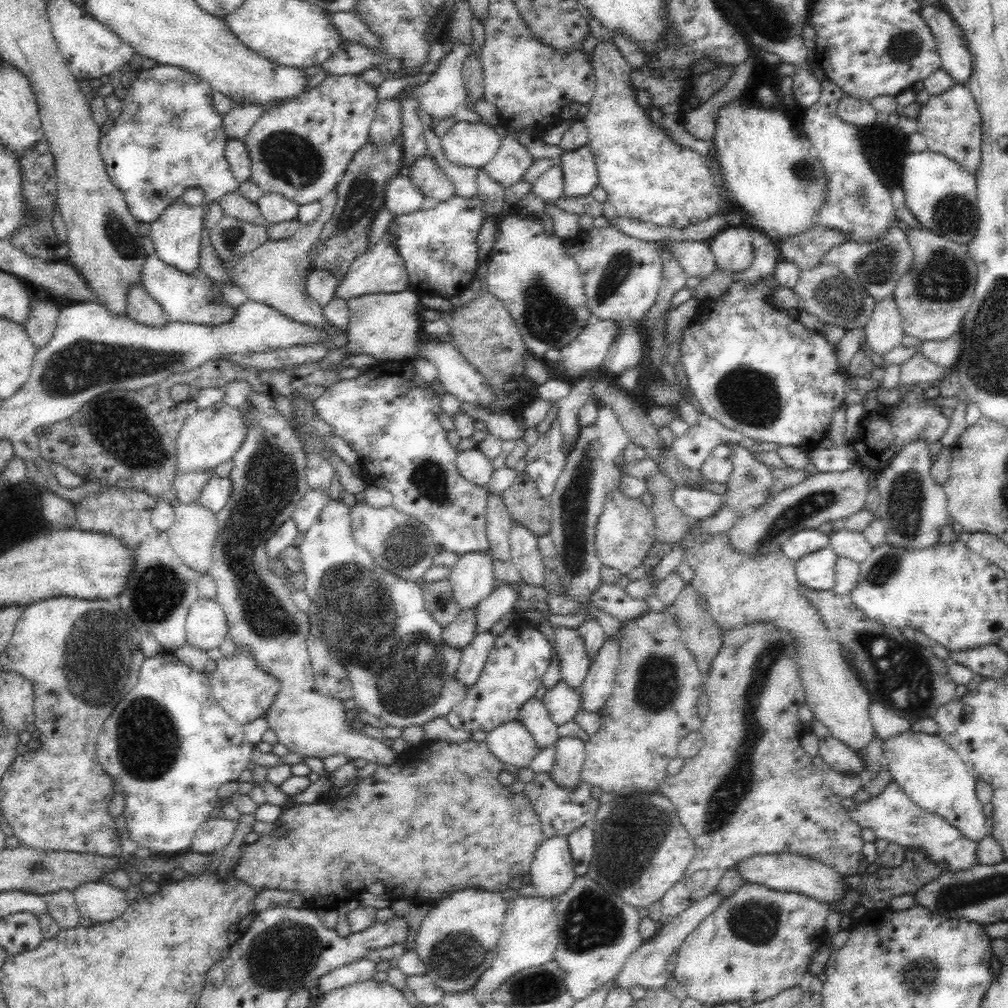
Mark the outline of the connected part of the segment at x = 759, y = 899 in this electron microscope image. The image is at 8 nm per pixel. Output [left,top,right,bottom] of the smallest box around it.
[672,883,831,1005]

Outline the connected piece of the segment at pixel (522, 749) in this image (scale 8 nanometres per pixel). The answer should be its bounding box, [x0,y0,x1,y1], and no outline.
[485,720,540,767]

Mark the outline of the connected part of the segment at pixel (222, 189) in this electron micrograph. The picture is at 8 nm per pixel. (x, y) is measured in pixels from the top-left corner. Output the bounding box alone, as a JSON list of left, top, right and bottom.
[98,64,239,223]

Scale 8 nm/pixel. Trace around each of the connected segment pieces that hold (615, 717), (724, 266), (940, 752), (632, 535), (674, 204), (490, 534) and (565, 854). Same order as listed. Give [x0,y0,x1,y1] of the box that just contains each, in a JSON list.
[[580,610,704,795],[708,226,754,270],[882,729,987,842],[595,488,657,575],[580,40,719,228],[486,492,510,561],[530,837,577,898]]

